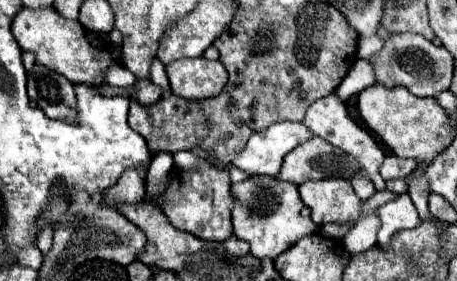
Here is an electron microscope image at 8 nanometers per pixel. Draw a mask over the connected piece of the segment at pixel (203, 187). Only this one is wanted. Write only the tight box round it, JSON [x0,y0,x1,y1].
[152,163,232,241]

